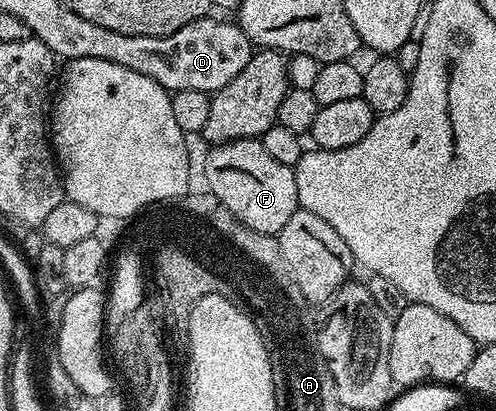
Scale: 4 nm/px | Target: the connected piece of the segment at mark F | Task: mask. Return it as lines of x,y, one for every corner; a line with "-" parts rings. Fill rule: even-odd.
260,138
232,139
230,143
219,143
205,159
205,183
207,191
215,197
220,196
225,203
240,215
241,219
262,231
273,231
273,228
283,228
291,215
297,211
297,186
295,185
295,170
287,165
279,165
263,149

